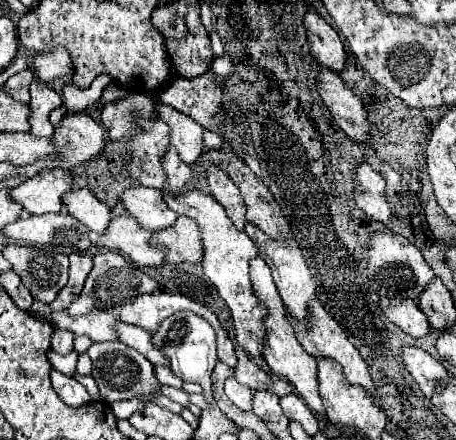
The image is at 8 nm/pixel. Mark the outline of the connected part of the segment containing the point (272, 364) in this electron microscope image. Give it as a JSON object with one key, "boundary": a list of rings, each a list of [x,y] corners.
{"boundary":[[[255,257],[251,259],[251,281],[253,281],[253,287],[255,287],[255,295],[259,297],[259,301],[267,307],[269,315],[265,319],[265,329],[267,329],[267,345],[263,349],[263,357],[271,369],[273,375],[277,377],[283,377],[287,381],[291,381],[291,385],[295,387],[295,393],[307,403],[307,407],[315,413],[319,413],[323,419],[327,419],[327,413],[321,405],[321,397],[319,397],[319,381],[317,381],[317,361],[301,347],[301,343],[297,341],[297,335],[295,335],[295,329],[291,327],[289,319],[287,319],[287,311],[285,311],[285,305],[279,297],[279,291],[273,283],[273,277],[271,277],[271,271],[269,267],[265,265],[265,261],[261,257]]]}

